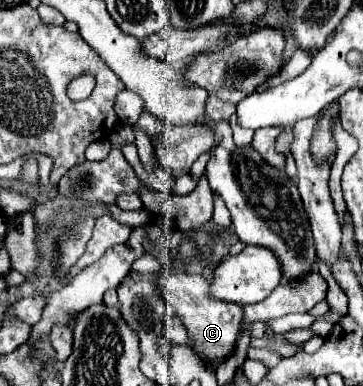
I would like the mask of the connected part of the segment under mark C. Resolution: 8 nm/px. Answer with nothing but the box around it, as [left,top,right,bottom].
[157,270,243,366]

